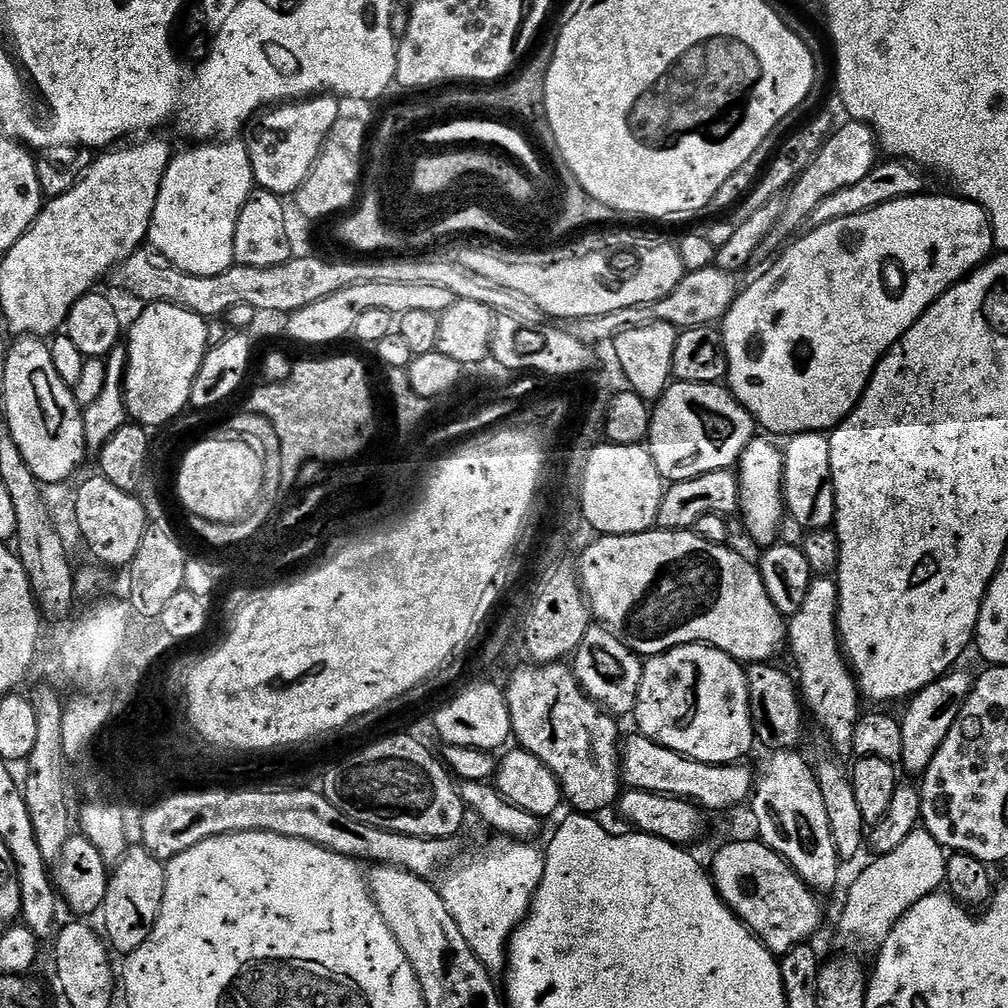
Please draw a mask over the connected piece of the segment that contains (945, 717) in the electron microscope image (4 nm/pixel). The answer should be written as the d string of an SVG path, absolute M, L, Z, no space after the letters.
M953 670L939 676L930 686L926 686L907 701L904 716L899 717L902 726L902 758L899 763L908 772L922 774L930 766L934 754L946 742L946 734L958 722L958 714L966 702L974 685L974 676L968 672Z

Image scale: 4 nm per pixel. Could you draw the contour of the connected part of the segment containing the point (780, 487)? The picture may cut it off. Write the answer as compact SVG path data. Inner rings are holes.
M753 438L750 446L740 455L738 479L740 482L740 499L744 528L752 535L752 540L761 546L777 543L786 520L784 503L784 454L768 440Z

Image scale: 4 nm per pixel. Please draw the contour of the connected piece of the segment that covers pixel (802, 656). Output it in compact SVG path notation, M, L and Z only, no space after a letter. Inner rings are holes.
M816 576L805 601L786 624L786 644L800 670L798 684L809 713L816 715L826 735L840 752L852 752L854 726L862 715L862 693L844 649L840 647L840 586L835 579Z

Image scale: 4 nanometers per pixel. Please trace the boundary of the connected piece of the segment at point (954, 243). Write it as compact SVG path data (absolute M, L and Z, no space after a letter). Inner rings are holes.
M956 194L928 195L903 196L862 214L815 225L813 232L805 231L801 240L793 239L775 257L777 260L736 297L722 321L728 359L726 384L763 431L765 428L787 438L798 432L835 428L851 414L880 359L901 340L906 330L946 290L993 255L992 223L982 206ZM891 260L904 275L904 285L897 292L891 292L884 281L884 267Z

